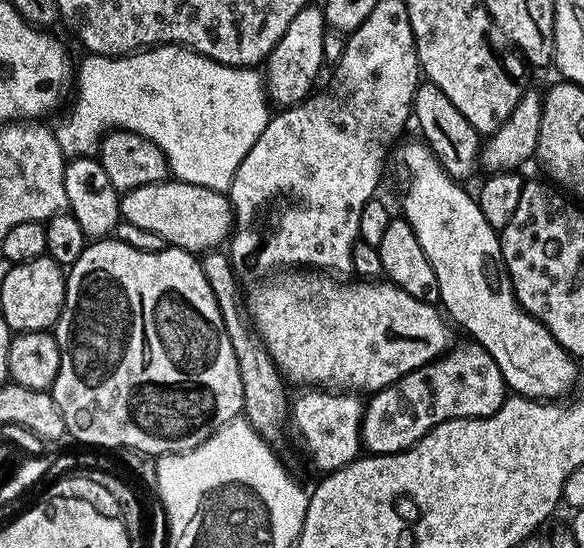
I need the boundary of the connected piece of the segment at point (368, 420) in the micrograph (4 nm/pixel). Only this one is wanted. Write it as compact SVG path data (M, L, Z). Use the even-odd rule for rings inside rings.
M465 342L432 361L404 374L394 384L373 393L362 413L362 448L367 453L393 456L424 438L440 422L491 416L508 398L500 366L484 346Z

